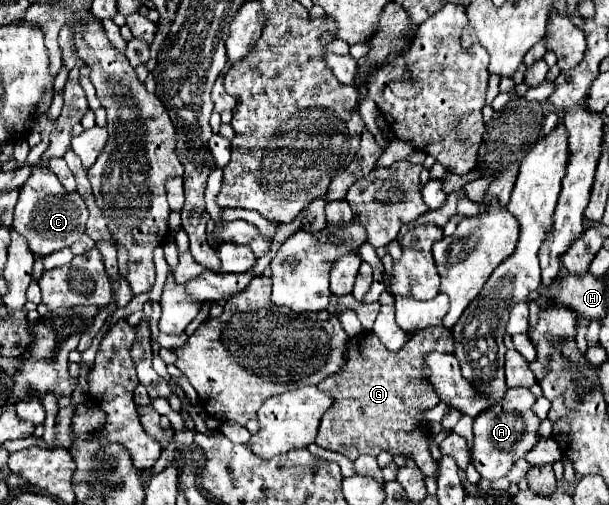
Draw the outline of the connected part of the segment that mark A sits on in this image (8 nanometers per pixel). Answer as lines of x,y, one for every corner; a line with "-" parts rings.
512,387
506,391
498,407
490,407
488,411
482,411
474,419
474,447
472,447
474,461
472,465
484,479
494,481
494,479
508,475
514,461
518,461
520,457
526,457
526,453
540,441
540,435
538,435
540,419
532,411
534,403
536,403
536,397
530,393
530,389

